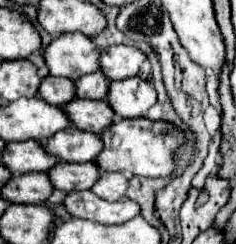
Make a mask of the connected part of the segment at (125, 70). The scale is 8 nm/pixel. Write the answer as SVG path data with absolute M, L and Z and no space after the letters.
M114 45L102 51L102 73L106 73L110 81L134 77L138 75L140 65L144 61L146 61L146 55L140 49L128 47L128 45Z

